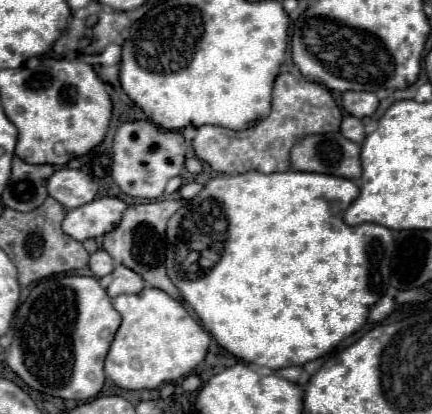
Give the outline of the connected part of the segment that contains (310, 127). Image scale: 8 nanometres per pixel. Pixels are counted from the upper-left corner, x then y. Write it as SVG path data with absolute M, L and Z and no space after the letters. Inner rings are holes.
M279 74L273 84L271 114L247 130L227 130L221 126L199 126L193 138L193 150L199 160L207 162L211 170L223 174L241 174L247 170L259 170L265 174L287 172L291 168L289 152L297 140L309 134L337 132L341 126L341 110L335 104L331 92L317 82L303 78L301 74Z

